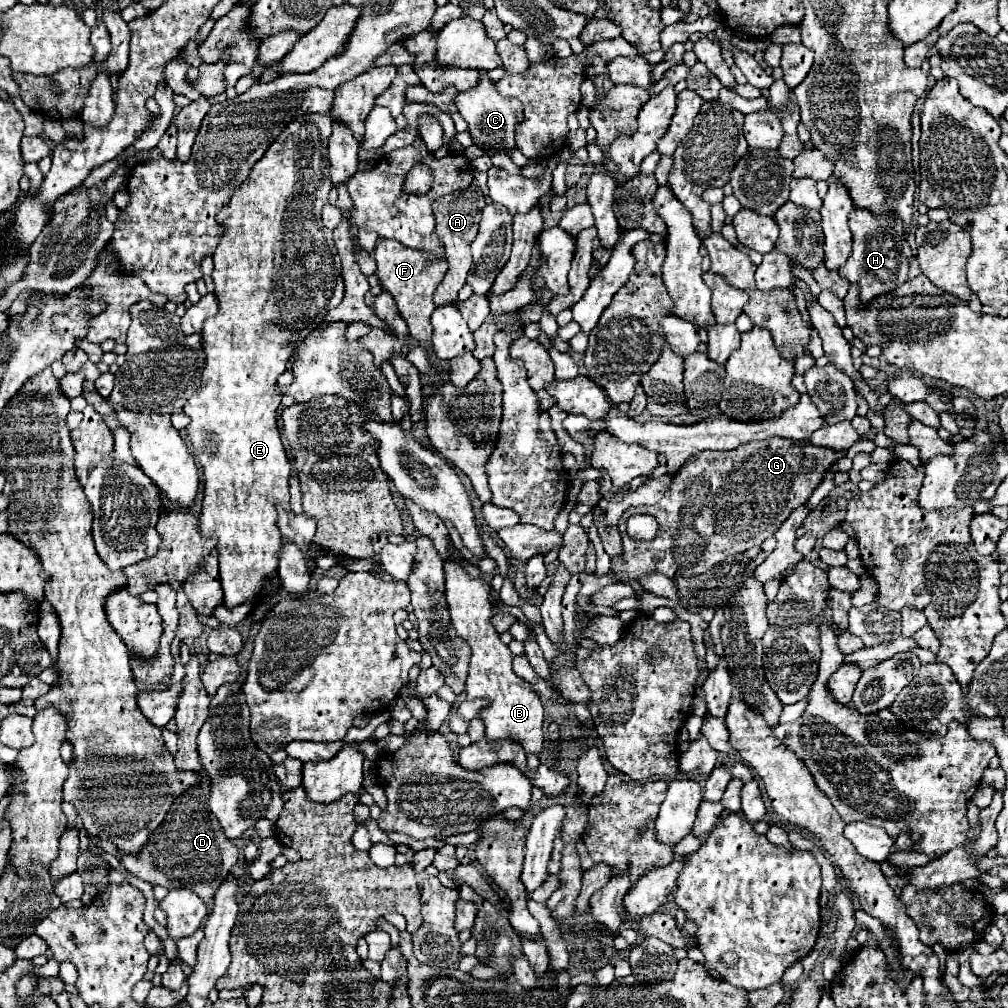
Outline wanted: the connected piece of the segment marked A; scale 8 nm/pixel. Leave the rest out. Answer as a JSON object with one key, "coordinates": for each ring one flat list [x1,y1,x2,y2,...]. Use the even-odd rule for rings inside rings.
{"coordinates":[[466,189,466,191,458,191,458,193,450,193,444,195,442,199,434,201,434,215,436,215,436,235,442,239,444,247,446,247,446,259,448,259,448,271,442,279,442,283,438,285,436,293,434,293,434,303,442,305,442,303,452,303,458,299,458,291,466,285,466,275,472,267,472,255,470,255,470,243,476,239,478,235,478,223,482,219,482,209,484,209,484,195,480,189]]}

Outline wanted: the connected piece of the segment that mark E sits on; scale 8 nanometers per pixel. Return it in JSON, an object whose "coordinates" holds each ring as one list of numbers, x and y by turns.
{"coordinates":[[314,113,314,115,304,115,304,117,294,119,278,135,278,139,268,147,268,151,262,155,262,159,250,171,248,179,234,191,230,203,218,213,218,217,226,225,226,233,222,237,222,241,218,243,216,251,214,251,214,271,212,271,212,279,214,279,214,285,216,285,214,293,218,297,220,309,214,317,206,319,206,323,202,327,202,345,206,349,202,385,184,405,184,413,190,417,190,425,186,427,188,441,190,441,192,451,196,455,196,463,202,465,202,473,204,473,204,501,202,501,202,515,200,515,200,535,204,539,214,537,218,541,216,551,218,551,218,561,220,561,220,583,222,583,222,591,224,591,224,605,234,609,242,603,252,603,252,611,246,615,246,621,250,625,262,623,266,619,266,615,274,607,272,599,278,595,278,585,274,585,274,583,278,579,276,571,278,571,278,555,282,551,282,535,280,535,278,525,276,525,276,519,278,519,276,507,282,505,288,513,292,511,290,509,290,493,288,493,290,461,284,453,280,433,278,433,278,427,276,427,276,409,280,407,280,395,272,389,272,383,276,383,278,375,286,371,290,347,294,347,294,343,302,343,302,339,306,339,306,335,310,335,310,331,316,329,316,325,322,321,322,317,330,309,338,307,342,297,344,297,344,283,342,283,342,275,340,275,342,267,340,267,340,257,336,253,336,245,334,245,334,239,332,239,332,231,326,229,324,223,320,223,322,207,328,203,328,193,332,189,330,161,328,161,328,137,330,137,330,133,332,133,330,115,316,115]]}

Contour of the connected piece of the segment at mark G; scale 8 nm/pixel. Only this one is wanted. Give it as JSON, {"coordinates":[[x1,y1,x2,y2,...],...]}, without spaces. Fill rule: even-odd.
{"coordinates":[[772,437,764,441,752,441,744,443,742,447,736,447,734,451,702,451,688,459,682,469,674,475,674,481,670,485,670,491,652,507,630,507,624,511,618,531,622,535,622,553,612,557,612,567,604,575,590,575,582,589,580,589,580,599,578,599,578,609,580,617,586,617,586,607,592,607,592,595,600,591,602,587,610,583,624,583,628,581,638,581,642,575,650,573,662,573,666,577,694,577,700,573,706,573,712,569,716,563,726,561,728,557,748,551,756,545,762,545,766,537,774,535,776,529,788,519,790,511,794,507,800,507,802,503,808,501,812,491,820,485,824,479,826,471,832,467,834,461,838,461,844,453,830,451,826,447,814,447,814,445,792,445,788,439],[636,513,646,513,656,517,660,529,654,541,650,543,636,543,628,537,626,533,626,519]]}

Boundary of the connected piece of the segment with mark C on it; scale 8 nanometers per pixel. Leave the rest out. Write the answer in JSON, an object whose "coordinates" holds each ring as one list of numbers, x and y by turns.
{"coordinates":[[482,71,478,87,458,93,456,107,458,107,460,115,468,121,468,125,470,125,468,131,470,131,476,147,484,149,488,155,494,155,494,153,510,155,516,149,514,137,516,137,516,125,522,121,522,103,518,99,502,97,496,91,494,83,488,79,486,71]]}

